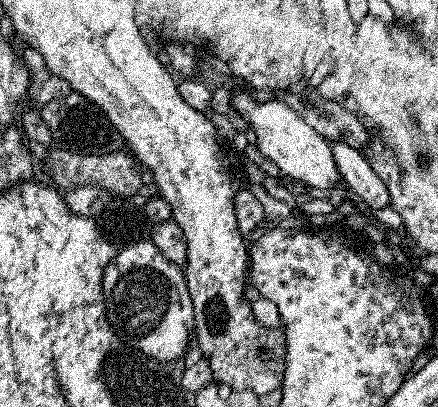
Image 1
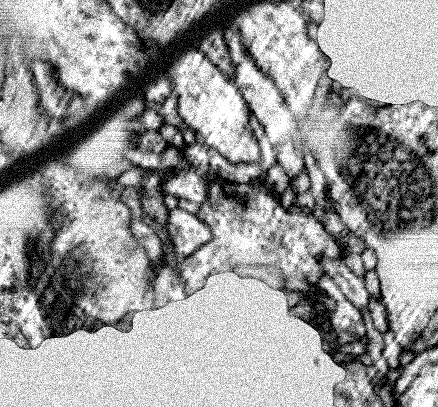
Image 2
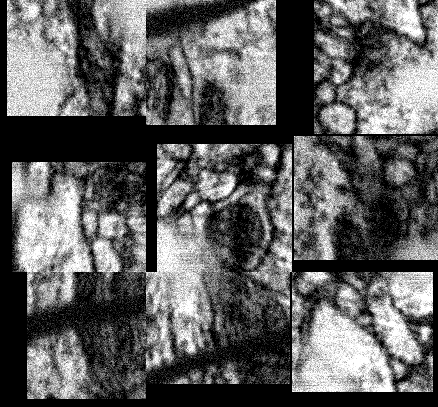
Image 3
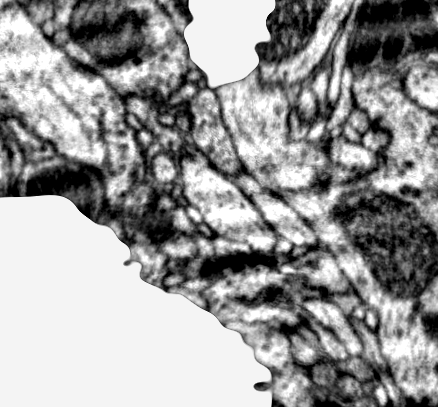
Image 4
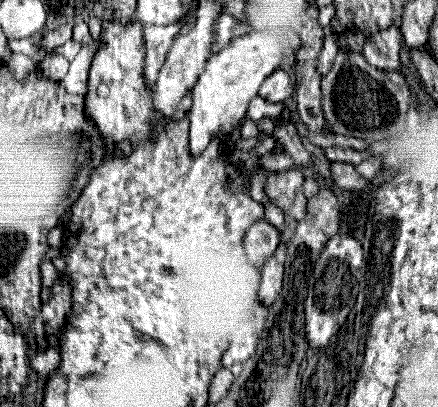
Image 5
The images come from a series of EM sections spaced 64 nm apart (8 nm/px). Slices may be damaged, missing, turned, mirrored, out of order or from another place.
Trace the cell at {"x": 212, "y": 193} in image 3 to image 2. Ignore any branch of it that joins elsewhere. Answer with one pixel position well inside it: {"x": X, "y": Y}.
{"x": 54, "y": 102}

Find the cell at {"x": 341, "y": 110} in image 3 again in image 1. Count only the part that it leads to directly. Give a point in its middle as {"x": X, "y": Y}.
{"x": 249, "y": 214}

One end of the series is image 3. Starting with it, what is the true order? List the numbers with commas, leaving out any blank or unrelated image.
3, 5, 2, 4, 1

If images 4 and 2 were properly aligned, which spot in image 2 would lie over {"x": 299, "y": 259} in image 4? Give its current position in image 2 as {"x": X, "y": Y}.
{"x": 297, "y": 203}

